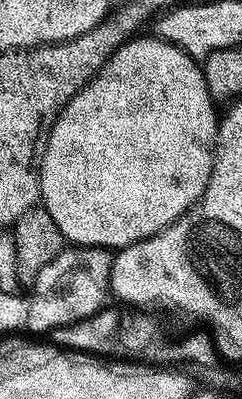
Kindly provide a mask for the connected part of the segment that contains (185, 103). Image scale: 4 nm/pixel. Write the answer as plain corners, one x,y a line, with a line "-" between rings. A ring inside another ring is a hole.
136,35
116,51
101,67
99,74
61,111
57,123
53,123
47,146
43,152
43,161
39,164
39,196
44,209
53,215
53,223
61,227
61,235
72,245
96,245
102,249
118,251
127,245
149,239
165,227
169,227
182,213
189,210
201,199
209,183
215,158
215,130
217,128
217,103
209,95
200,62
189,56
181,47
164,41
158,35
143,37

